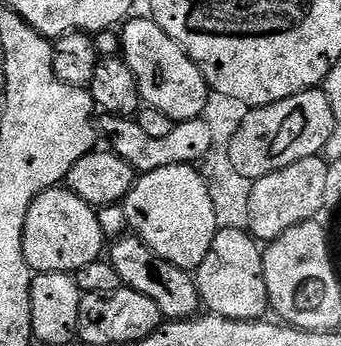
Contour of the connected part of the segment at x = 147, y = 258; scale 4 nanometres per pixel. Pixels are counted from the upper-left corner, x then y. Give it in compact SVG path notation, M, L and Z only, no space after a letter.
M135 235L117 237L111 242L110 260L118 271L121 286L146 295L158 306L161 318L165 322L186 321L201 312L200 292L196 286L193 274L186 269L174 267L166 259L162 259L145 241Z

